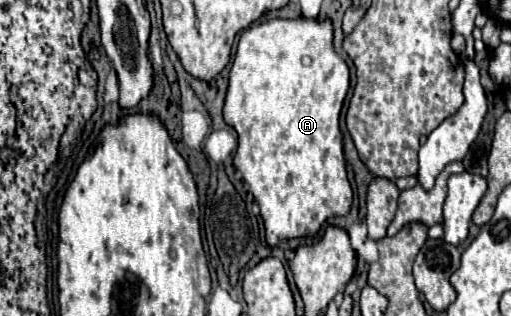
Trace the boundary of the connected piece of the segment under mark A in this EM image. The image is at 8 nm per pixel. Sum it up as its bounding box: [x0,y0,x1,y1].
[223,18,353,246]

